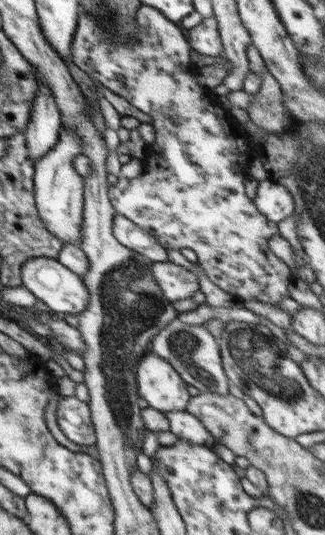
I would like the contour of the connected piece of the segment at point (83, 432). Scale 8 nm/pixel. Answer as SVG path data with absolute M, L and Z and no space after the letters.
M74 397L60 398L56 411L63 435L77 445L96 445L96 433L88 403Z

